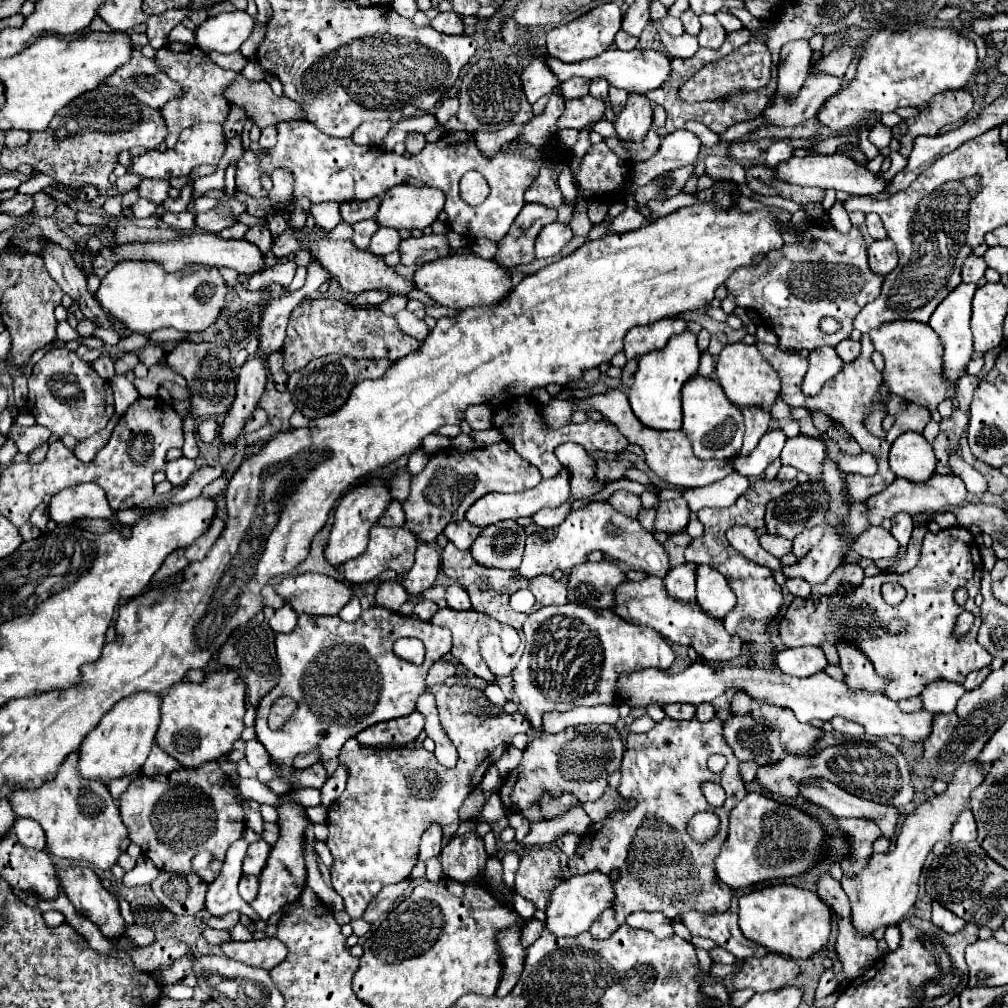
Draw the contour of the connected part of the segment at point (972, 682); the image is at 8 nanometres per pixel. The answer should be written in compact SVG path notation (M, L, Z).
M983 668L980 671L972 671L968 677L966 677L966 681L964 681L964 689L966 691L972 691L972 689L976 689L982 681L991 673L990 668Z

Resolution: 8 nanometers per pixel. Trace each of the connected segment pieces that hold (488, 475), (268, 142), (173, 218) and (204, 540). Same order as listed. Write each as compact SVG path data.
M508 441L460 453L452 447L434 453L428 465L412 477L410 497L402 503L406 527L424 543L432 543L448 523L464 519L468 507L490 491L516 493L540 483L540 471L520 457Z
M266 127L266 129L262 129L262 137L260 137L260 147L262 149L268 149L268 147L272 147L274 143L276 143L276 127Z
M164 213L162 223L166 223L174 231L192 231L194 229L194 213Z
M216 515L216 519L212 519L210 527L206 533L202 533L188 549L186 549L186 559L192 563L192 561L200 561L206 557L206 553L210 551L210 547L214 545L214 541L220 537L224 529L224 521L220 519L220 515Z

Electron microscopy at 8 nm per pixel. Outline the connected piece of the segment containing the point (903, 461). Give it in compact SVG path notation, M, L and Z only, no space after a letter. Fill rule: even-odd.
M902 433L890 449L890 467L896 477L920 483L930 479L936 469L932 445L920 433Z

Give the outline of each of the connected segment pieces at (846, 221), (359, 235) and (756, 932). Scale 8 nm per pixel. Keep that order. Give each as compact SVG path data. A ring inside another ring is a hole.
M836 203L830 211L828 211L828 217L832 219L832 225L842 231L842 233L848 233L852 229L852 223L850 223L850 217L846 213L846 209L842 207L842 203Z
M368 219L368 221L360 221L354 225L354 239L352 243L356 243L356 247L366 249L370 243L370 237L380 229L376 219Z
M770 885L750 891L738 899L738 925L748 939L794 959L808 959L818 953L830 937L832 913L828 905L812 891L794 885Z

